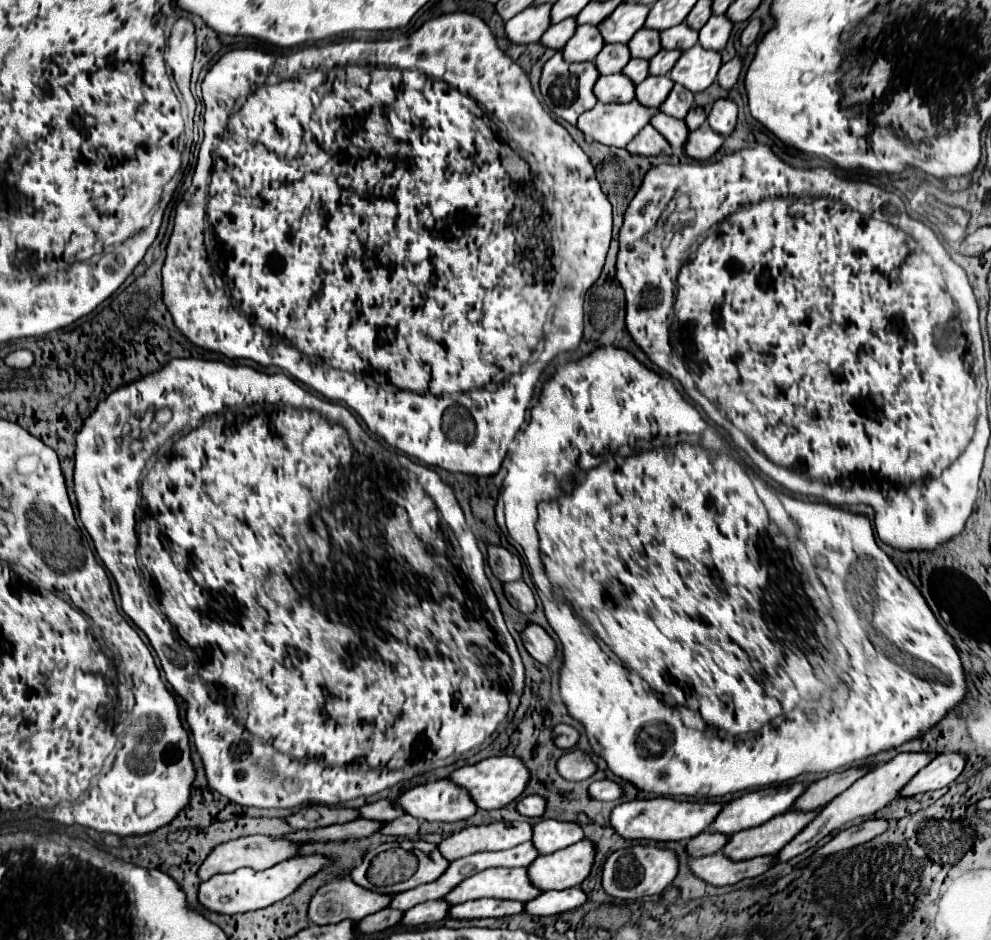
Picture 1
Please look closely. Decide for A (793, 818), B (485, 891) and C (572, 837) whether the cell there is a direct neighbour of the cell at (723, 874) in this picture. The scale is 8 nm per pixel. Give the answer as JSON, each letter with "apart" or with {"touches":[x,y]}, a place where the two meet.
{"A":{"touches":[746,859]},"B":"apart","C":"apart"}

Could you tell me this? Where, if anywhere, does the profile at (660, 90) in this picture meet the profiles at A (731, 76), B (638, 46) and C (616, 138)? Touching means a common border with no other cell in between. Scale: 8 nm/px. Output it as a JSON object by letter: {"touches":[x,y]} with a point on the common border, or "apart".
{"A":"apart","B":"apart","C":{"touches":[645,105]}}

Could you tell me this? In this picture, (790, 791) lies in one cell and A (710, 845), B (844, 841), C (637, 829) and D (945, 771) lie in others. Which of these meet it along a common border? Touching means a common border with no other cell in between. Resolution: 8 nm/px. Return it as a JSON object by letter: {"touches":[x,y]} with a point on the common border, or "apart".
{"A":{"touches":[720,831]},"B":"apart","C":{"touches":[716,817]},"D":"apart"}

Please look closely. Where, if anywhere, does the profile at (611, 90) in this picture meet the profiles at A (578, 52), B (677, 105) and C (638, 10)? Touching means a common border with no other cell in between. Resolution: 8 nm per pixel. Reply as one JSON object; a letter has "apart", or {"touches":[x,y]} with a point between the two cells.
{"A":"apart","B":"apart","C":"apart"}

